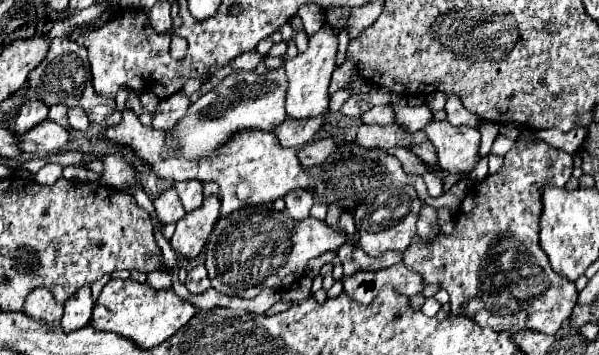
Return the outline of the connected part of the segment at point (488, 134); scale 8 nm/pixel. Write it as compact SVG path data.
M482 123L482 125L478 127L478 131L480 131L480 135L482 135L480 155L488 155L488 153L490 153L490 145L492 145L492 141L494 141L496 135L498 135L498 125L494 125L494 123Z

